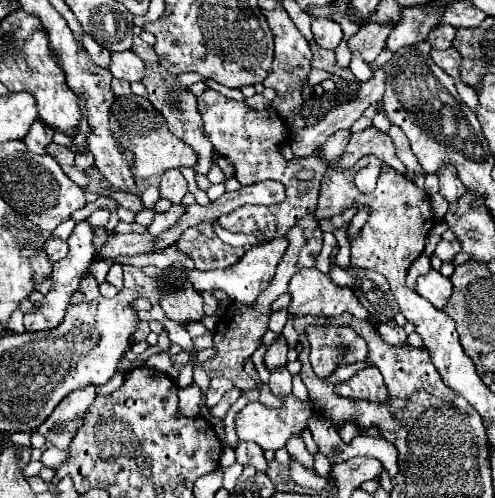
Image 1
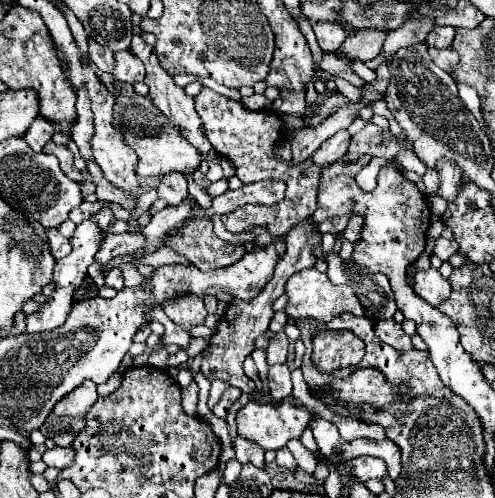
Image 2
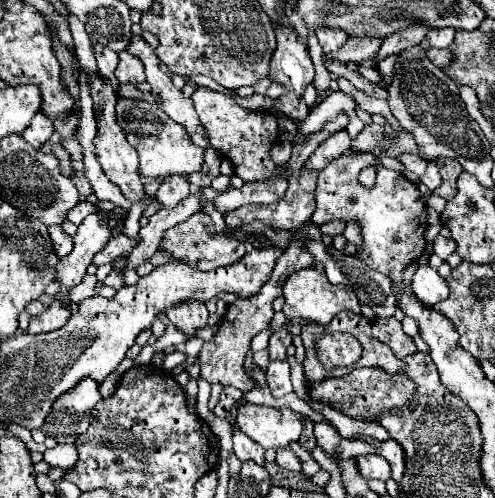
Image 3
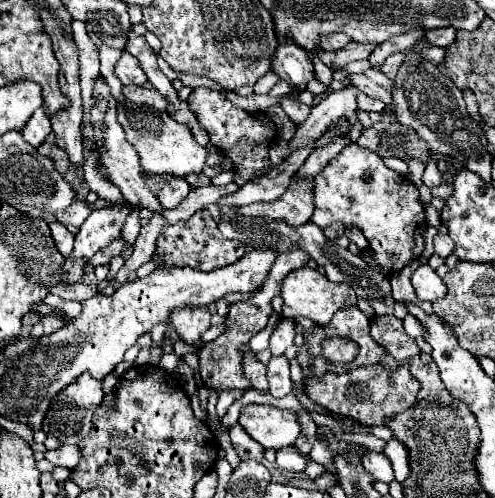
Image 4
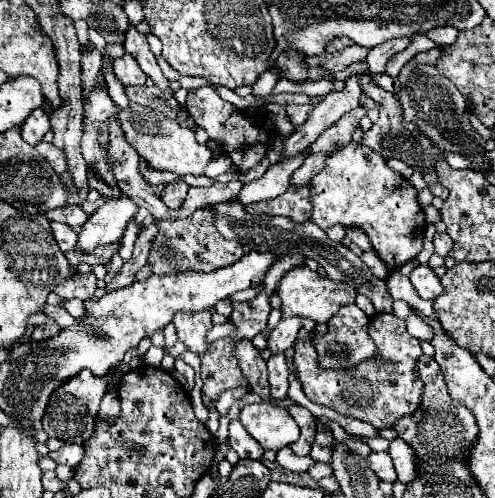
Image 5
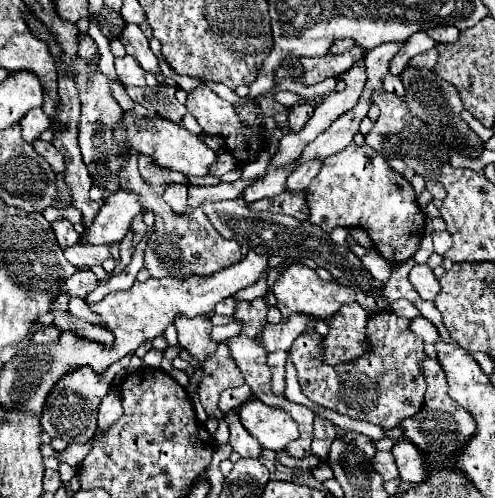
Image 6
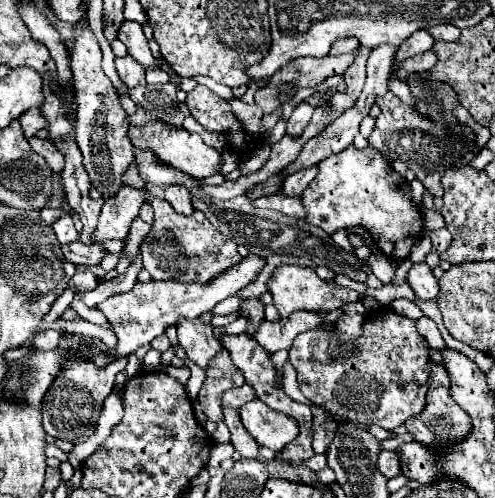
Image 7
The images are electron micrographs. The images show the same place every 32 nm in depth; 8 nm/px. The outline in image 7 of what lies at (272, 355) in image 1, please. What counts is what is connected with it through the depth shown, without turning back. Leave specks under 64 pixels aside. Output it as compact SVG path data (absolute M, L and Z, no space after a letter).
M298 310L292 312L292 316L282 318L278 322L262 320L258 330L254 332L254 340L266 348L268 352L278 352L278 350L288 350L292 346L292 340L306 330L318 328L324 322L326 314L324 312L310 312L310 310Z

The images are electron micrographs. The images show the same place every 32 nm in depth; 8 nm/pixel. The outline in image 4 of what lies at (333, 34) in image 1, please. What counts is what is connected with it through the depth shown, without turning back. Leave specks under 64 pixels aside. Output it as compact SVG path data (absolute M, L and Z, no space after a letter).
M340 34L340 36L324 36L322 48L328 50L328 52L334 52L334 50L340 50L342 46L346 46L348 42L350 42L350 40L348 40L348 36L344 36L344 34Z

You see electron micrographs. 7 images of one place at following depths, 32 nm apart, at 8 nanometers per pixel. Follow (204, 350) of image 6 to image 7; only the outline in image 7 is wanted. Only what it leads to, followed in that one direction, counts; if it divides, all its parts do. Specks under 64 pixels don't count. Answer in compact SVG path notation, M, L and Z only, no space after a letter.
M180 320L178 344L186 350L188 360L192 360L202 370L208 370L210 360L222 350L220 340L212 332L212 326L200 320Z

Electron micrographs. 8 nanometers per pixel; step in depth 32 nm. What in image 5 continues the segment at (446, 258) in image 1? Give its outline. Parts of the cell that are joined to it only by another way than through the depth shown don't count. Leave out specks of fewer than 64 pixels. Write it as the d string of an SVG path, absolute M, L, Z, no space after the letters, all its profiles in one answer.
M436 232L436 236L434 236L434 246L436 246L436 254L438 256L446 256L446 252L452 248L452 238L446 234L446 232Z

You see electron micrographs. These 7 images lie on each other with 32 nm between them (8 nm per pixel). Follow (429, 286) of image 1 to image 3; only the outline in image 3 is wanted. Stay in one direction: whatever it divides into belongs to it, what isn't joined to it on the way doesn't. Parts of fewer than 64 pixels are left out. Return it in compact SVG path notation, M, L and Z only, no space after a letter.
M420 266L412 276L412 290L424 302L434 306L436 302L448 296L448 284L444 278L430 266Z

